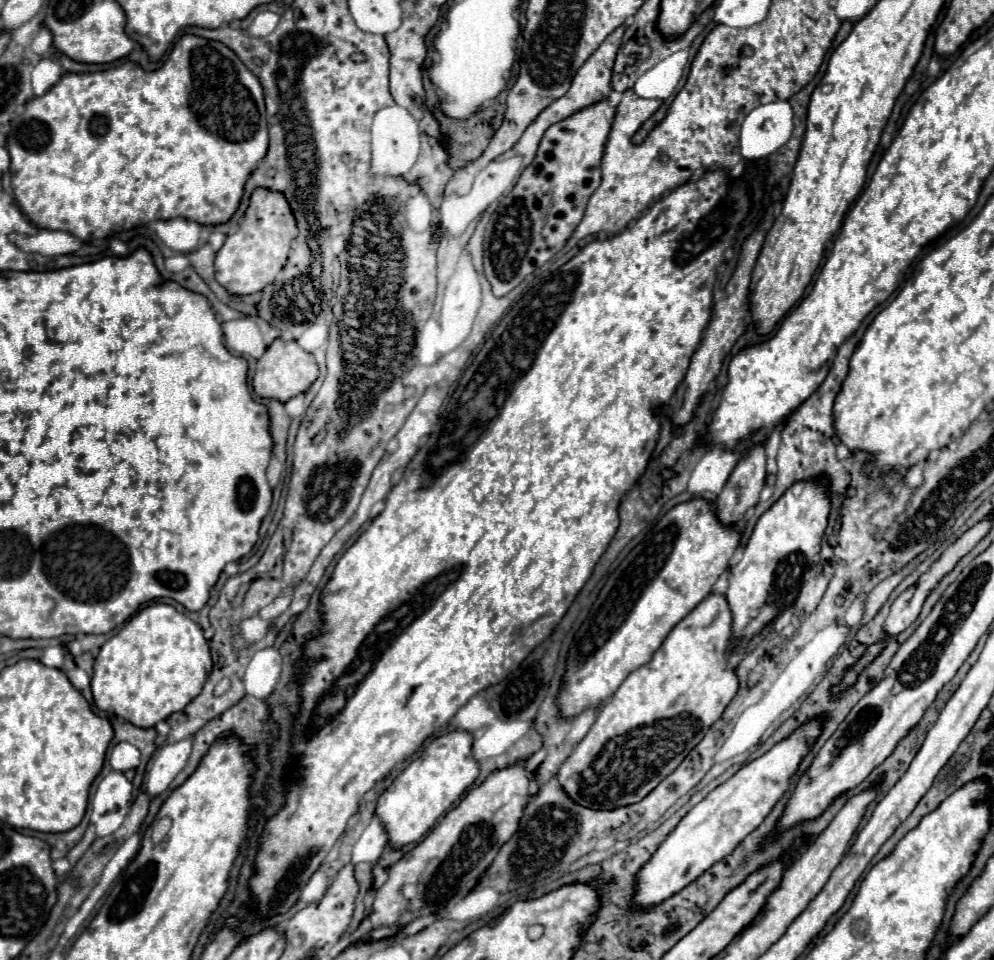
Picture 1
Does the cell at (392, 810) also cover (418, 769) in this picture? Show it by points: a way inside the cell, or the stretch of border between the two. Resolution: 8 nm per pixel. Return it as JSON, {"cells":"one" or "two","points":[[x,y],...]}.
{"cells":"one","points":[[415,794]]}

